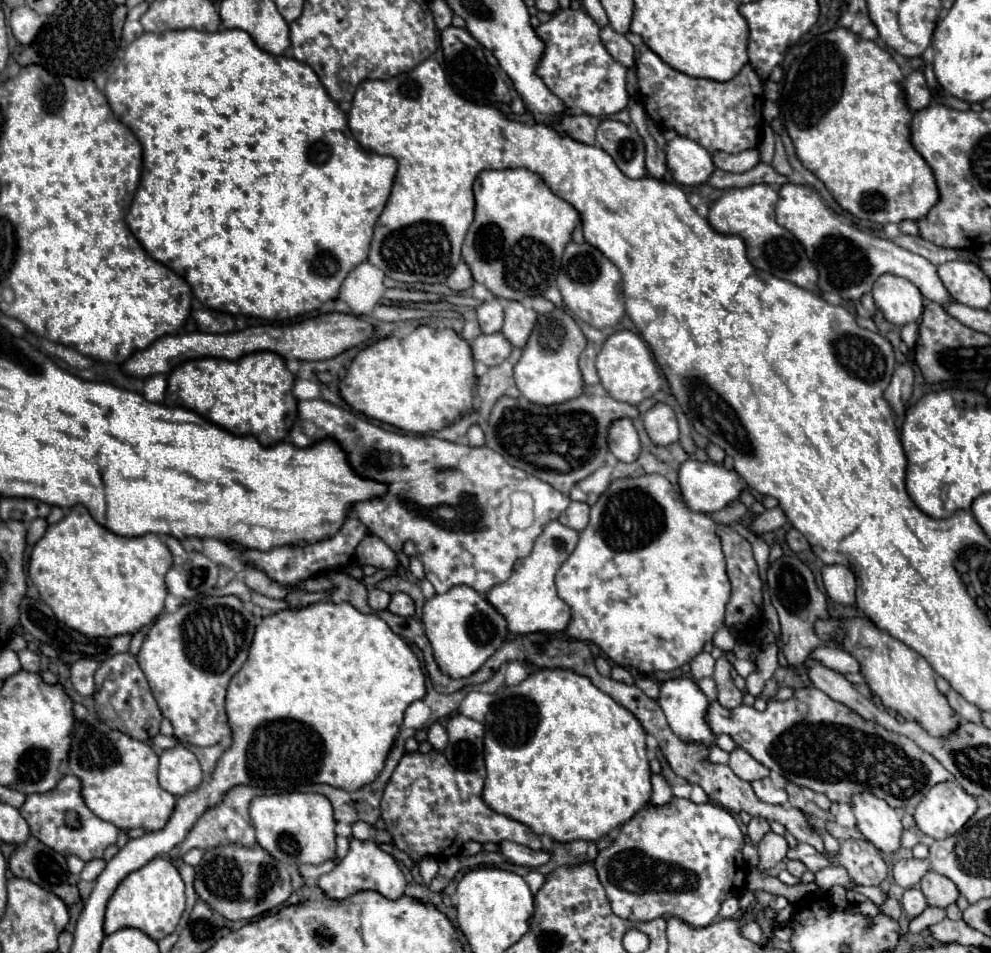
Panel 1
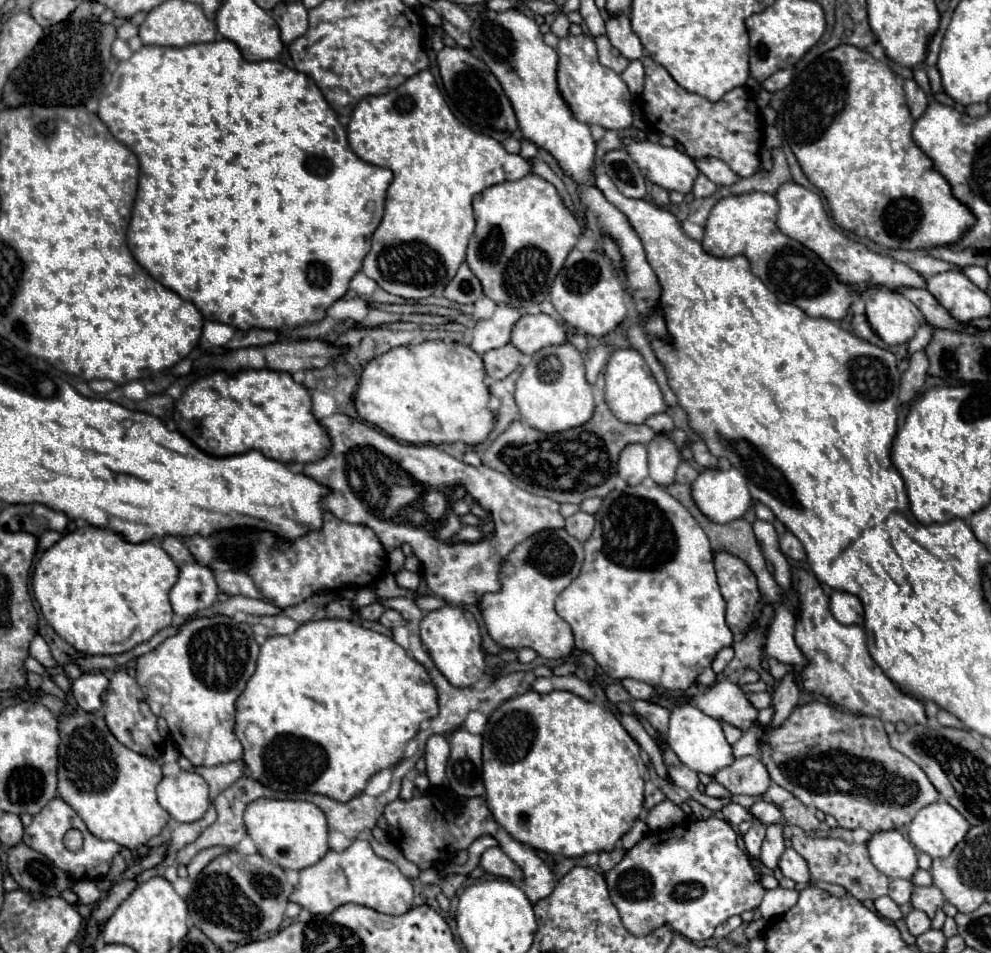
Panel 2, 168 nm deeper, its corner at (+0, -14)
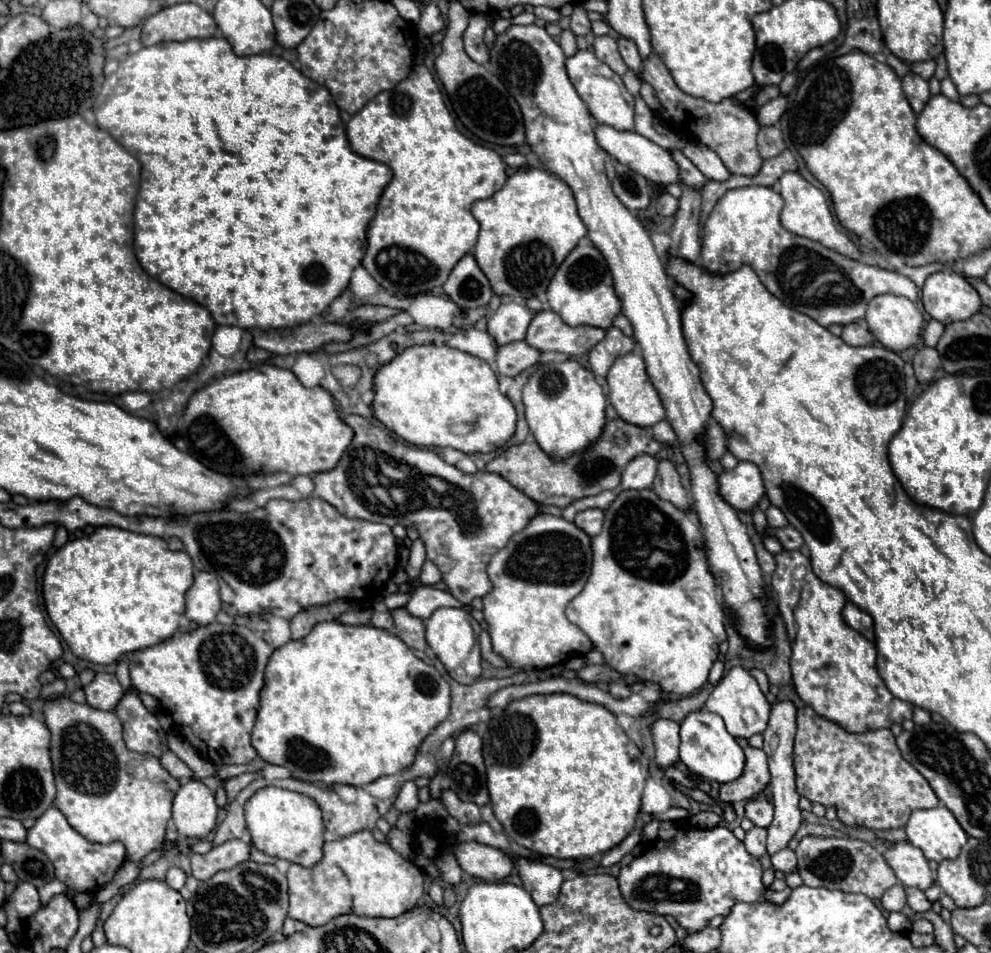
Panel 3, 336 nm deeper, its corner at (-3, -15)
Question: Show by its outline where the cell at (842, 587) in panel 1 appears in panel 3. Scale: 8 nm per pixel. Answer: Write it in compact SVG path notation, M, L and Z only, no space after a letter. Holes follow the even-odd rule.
M847 602L843 606L843 620L853 628L857 630L859 634L863 634L867 640L875 640L873 638L873 618L869 616L869 612L857 608L853 602Z

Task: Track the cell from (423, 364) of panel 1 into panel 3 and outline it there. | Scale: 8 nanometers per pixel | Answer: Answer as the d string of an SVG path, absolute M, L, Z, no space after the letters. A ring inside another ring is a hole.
M411 346L383 364L373 376L373 416L391 432L415 446L451 446L465 454L493 452L515 432L517 414L513 404L497 388L495 370L481 358L449 346Z

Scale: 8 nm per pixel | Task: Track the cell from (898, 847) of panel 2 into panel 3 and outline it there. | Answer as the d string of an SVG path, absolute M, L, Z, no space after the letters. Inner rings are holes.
M895 842L887 846L885 860L903 886L915 886L919 890L925 890L933 884L931 870L923 852L911 842Z

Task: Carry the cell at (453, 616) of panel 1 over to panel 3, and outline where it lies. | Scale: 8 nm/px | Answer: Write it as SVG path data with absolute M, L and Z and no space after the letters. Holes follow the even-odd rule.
M437 608L425 622L427 644L435 656L443 662L449 676L459 684L473 684L481 676L481 652L479 652L479 624L461 608Z

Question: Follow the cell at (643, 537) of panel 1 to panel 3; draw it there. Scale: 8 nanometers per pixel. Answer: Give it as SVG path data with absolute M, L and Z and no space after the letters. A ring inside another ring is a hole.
M651 488L621 490L605 510L603 530L591 540L591 550L591 576L581 594L569 602L567 618L589 636L605 662L619 674L653 682L665 694L689 696L699 690L717 660L719 644L727 640L723 604L707 564L701 526L685 510L661 500Z

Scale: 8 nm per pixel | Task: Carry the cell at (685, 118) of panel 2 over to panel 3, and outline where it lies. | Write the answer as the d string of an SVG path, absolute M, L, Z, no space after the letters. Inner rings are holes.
M651 52L643 60L641 78L653 86L655 96L661 102L661 110L655 112L657 118L665 120L683 138L697 140L697 142L705 144L707 148L711 148L713 152L717 152L731 174L743 174L743 176L759 174L759 168L763 164L763 158L759 156L757 142L755 142L759 124L757 124L755 114L747 106L739 104L735 98L725 98L725 100L713 104L703 98L695 98L695 96L681 92L677 88L675 80L671 78L669 70L665 68L665 64L661 62L661 58L655 52Z

